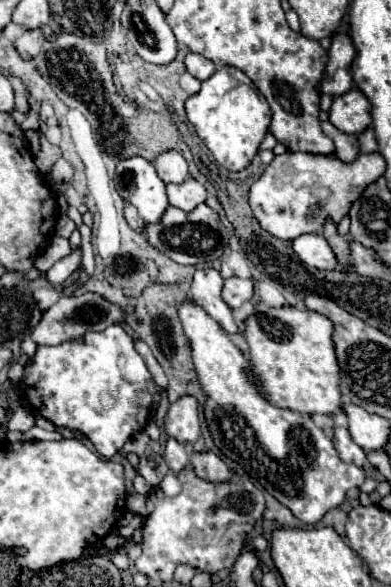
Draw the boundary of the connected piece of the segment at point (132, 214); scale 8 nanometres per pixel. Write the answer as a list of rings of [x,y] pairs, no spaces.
[[[125,202],[125,208],[123,208],[123,212],[125,212],[125,220],[127,220],[127,224],[129,224],[133,230],[137,230],[137,232],[143,232],[143,228],[145,228],[145,222],[139,218],[139,214],[137,214],[137,208],[135,208],[133,204]]]

